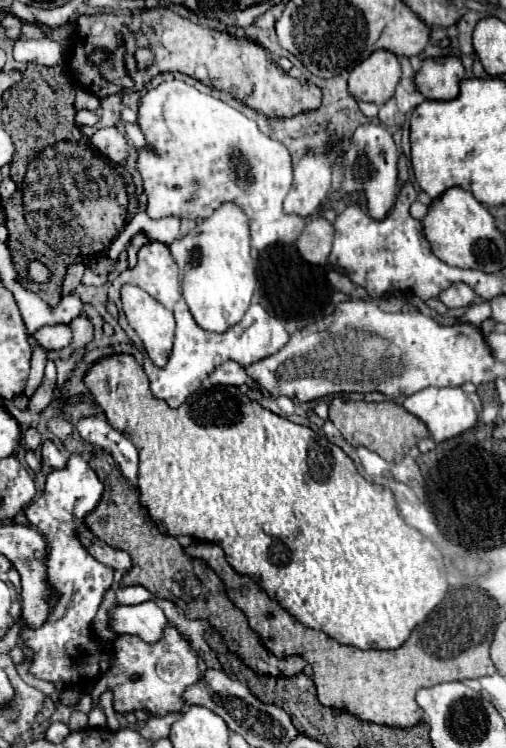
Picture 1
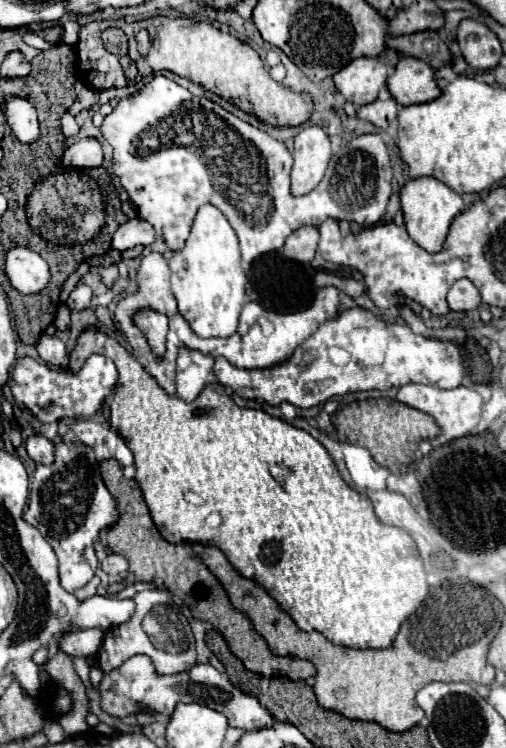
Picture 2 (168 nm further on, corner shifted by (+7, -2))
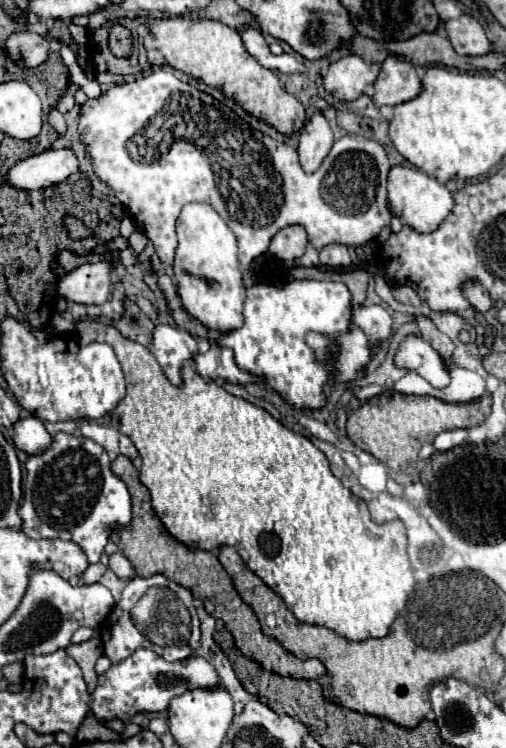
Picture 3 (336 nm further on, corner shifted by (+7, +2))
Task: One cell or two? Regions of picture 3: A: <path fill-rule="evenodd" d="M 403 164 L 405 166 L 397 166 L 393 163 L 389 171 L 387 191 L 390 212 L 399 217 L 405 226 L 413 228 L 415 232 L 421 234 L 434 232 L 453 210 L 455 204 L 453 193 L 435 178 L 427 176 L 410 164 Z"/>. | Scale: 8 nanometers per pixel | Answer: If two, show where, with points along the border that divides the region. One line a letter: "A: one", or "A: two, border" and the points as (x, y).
A: one

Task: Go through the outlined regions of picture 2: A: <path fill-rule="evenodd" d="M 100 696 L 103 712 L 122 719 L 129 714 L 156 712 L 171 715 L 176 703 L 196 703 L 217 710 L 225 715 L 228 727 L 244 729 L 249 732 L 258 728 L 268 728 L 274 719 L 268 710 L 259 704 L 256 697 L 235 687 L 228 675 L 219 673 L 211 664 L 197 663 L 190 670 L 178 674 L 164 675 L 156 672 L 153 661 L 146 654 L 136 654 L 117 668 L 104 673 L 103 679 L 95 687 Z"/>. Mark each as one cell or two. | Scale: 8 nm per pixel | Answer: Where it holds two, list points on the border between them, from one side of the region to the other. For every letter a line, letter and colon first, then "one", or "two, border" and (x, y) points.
A: one

